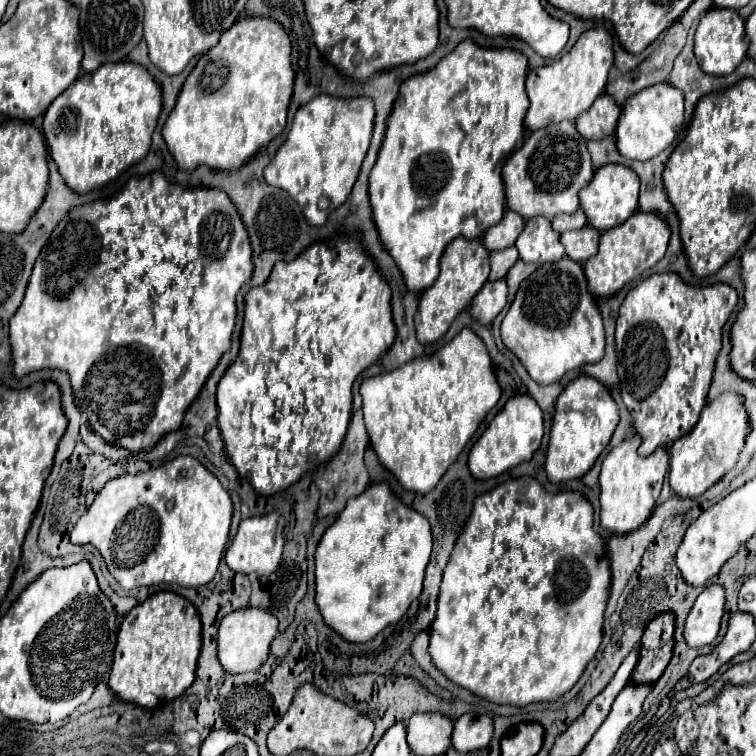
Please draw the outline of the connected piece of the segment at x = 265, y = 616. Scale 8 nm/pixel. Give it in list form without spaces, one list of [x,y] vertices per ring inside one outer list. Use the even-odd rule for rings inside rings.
[[[240,608],[238,612],[232,612],[222,618],[220,630],[218,630],[218,660],[230,674],[240,672],[254,672],[258,670],[270,652],[270,642],[278,634],[278,618],[262,608]]]

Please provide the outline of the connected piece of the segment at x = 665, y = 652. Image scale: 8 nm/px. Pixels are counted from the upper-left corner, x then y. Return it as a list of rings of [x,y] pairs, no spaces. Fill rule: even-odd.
[[[672,612],[656,616],[648,626],[640,642],[640,660],[632,672],[632,682],[644,684],[644,682],[656,682],[670,658],[674,648],[674,628],[676,618]]]

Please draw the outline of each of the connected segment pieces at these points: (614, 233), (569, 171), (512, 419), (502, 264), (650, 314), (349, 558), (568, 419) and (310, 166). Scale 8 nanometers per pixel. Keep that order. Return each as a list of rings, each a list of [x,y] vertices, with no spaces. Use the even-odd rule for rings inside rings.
[[[642,210],[630,216],[624,224],[602,232],[598,254],[584,264],[584,274],[588,280],[590,292],[594,296],[616,294],[624,284],[638,278],[644,270],[652,268],[664,256],[668,240],[670,240],[668,222],[654,212],[642,212]]]
[[[564,120],[560,124],[550,124],[548,128],[532,132],[524,146],[512,152],[512,156],[502,166],[506,204],[524,220],[534,216],[546,216],[552,220],[562,212],[572,214],[580,206],[578,192],[592,180],[592,174],[594,170],[586,150],[586,140],[580,136],[574,122]]]
[[[528,394],[512,396],[506,406],[492,418],[484,434],[476,440],[476,444],[470,450],[468,456],[468,468],[474,478],[488,480],[494,476],[500,476],[502,472],[518,466],[520,462],[526,462],[532,458],[532,454],[540,448],[544,436],[544,422],[542,412],[536,406],[536,402]]]
[[[506,248],[506,250],[496,250],[490,252],[490,262],[492,262],[492,272],[490,272],[490,280],[500,280],[508,274],[508,270],[514,266],[514,262],[518,260],[518,250]]]
[[[676,272],[652,274],[626,294],[616,320],[616,354],[622,400],[632,414],[634,430],[644,440],[638,448],[640,456],[648,456],[658,446],[670,446],[698,422],[698,416],[706,406],[716,356],[722,348],[722,328],[734,312],[736,302],[736,288],[730,284],[690,286]]]
[[[386,482],[370,484],[360,496],[348,500],[338,520],[324,532],[316,550],[316,604],[324,622],[350,642],[368,642],[386,626],[396,624],[408,606],[420,596],[424,570],[432,554],[428,520],[404,506]]]
[[[578,376],[576,380],[572,380],[556,402],[550,444],[546,454],[548,480],[558,484],[582,478],[592,468],[600,452],[608,446],[618,426],[618,420],[620,420],[618,406],[602,382],[588,376]]]
[[[316,96],[300,106],[286,142],[264,170],[270,186],[286,190],[302,208],[308,224],[322,226],[332,210],[336,210],[350,194],[362,160],[372,142],[374,104],[368,96],[338,98]],[[320,200],[328,200],[328,208],[320,208]]]

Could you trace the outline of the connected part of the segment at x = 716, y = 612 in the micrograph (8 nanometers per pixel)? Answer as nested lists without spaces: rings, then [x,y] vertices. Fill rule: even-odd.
[[[710,584],[696,598],[684,626],[684,638],[688,646],[702,648],[716,640],[724,616],[726,592],[720,584]]]

